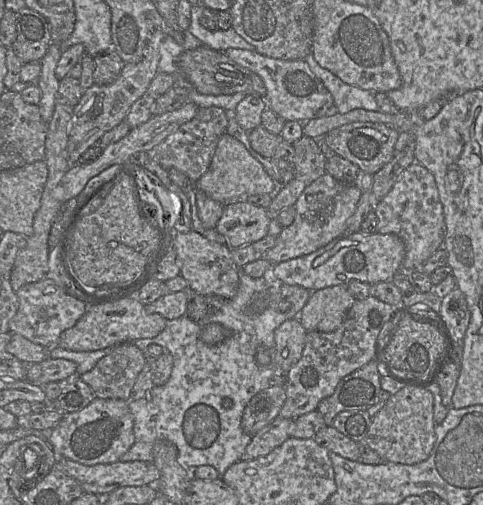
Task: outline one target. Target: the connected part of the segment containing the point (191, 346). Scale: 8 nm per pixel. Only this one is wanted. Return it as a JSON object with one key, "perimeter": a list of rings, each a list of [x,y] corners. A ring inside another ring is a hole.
{"perimeter":[[[242,268],[238,269],[238,275],[239,275],[239,288],[237,291],[237,294],[231,298],[231,299],[226,299],[224,305],[222,308],[216,312],[215,314],[207,314],[204,318],[199,320],[198,322],[195,322],[188,318],[187,316],[181,316],[179,318],[173,319],[173,320],[167,320],[166,321],[166,326],[164,330],[158,334],[154,338],[148,338],[150,339],[148,345],[150,344],[157,344],[161,346],[163,349],[168,351],[172,357],[173,357],[173,367],[171,371],[171,375],[168,379],[168,381],[161,386],[153,386],[145,395],[145,397],[140,398],[139,400],[136,401],[128,401],[128,407],[129,410],[133,416],[133,432],[135,436],[135,442],[134,444],[129,448],[129,450],[120,458],[120,461],[148,461],[148,462],[153,462],[153,456],[152,456],[152,448],[153,445],[156,441],[159,440],[167,440],[171,443],[173,443],[178,451],[177,455],[177,462],[185,469],[188,471],[194,470],[198,466],[203,466],[203,465],[209,465],[214,467],[219,476],[221,477],[226,470],[233,465],[234,463],[241,461],[242,456],[244,454],[244,451],[249,444],[251,440],[251,436],[247,435],[242,427],[241,427],[241,419],[242,415],[244,412],[244,409],[250,399],[256,395],[258,392],[270,387],[276,385],[277,382],[277,377],[281,377],[282,374],[278,369],[278,364],[276,363],[276,356],[275,356],[275,362],[272,362],[269,366],[258,366],[258,364],[255,361],[255,353],[256,349],[258,346],[266,346],[269,348],[273,348],[275,346],[274,342],[274,331],[286,320],[298,317],[301,309],[304,307],[304,305],[307,303],[312,291],[309,291],[308,289],[305,289],[299,285],[289,285],[284,283],[281,280],[275,280],[273,281],[272,285],[270,284],[270,287],[268,287],[268,282],[263,278],[252,278],[245,274],[242,271]],[[259,293],[268,293],[268,307],[266,307],[262,312],[260,313],[252,313],[250,309],[250,305],[254,301],[254,299],[258,296]],[[281,300],[287,300],[290,303],[290,308],[286,312],[280,312],[278,311],[277,304]],[[211,323],[219,323],[225,328],[229,329],[232,331],[231,336],[225,338],[222,342],[216,344],[216,345],[207,345],[205,344],[201,339],[200,339],[200,334],[202,332],[202,329]]]}

